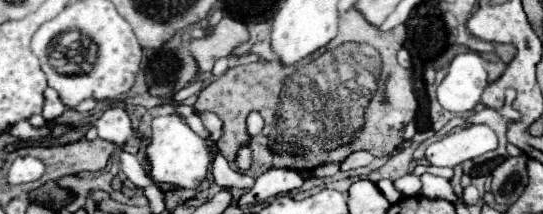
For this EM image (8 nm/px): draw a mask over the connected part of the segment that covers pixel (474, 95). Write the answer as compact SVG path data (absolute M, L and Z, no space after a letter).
M465 52L453 58L447 68L447 76L437 88L439 104L453 112L469 112L481 100L487 86L487 70L483 58L477 52Z

